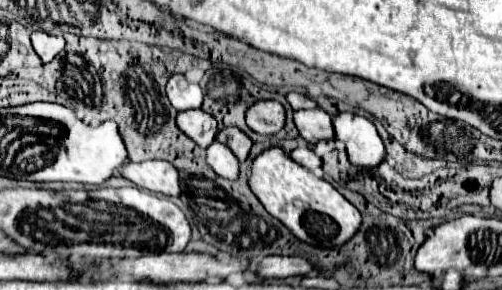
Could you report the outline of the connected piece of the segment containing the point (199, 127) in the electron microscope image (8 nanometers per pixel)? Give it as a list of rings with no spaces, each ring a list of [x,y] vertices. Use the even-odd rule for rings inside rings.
[[[187,110],[177,114],[177,128],[189,136],[197,146],[207,148],[217,134],[217,122],[211,114],[203,110]]]

